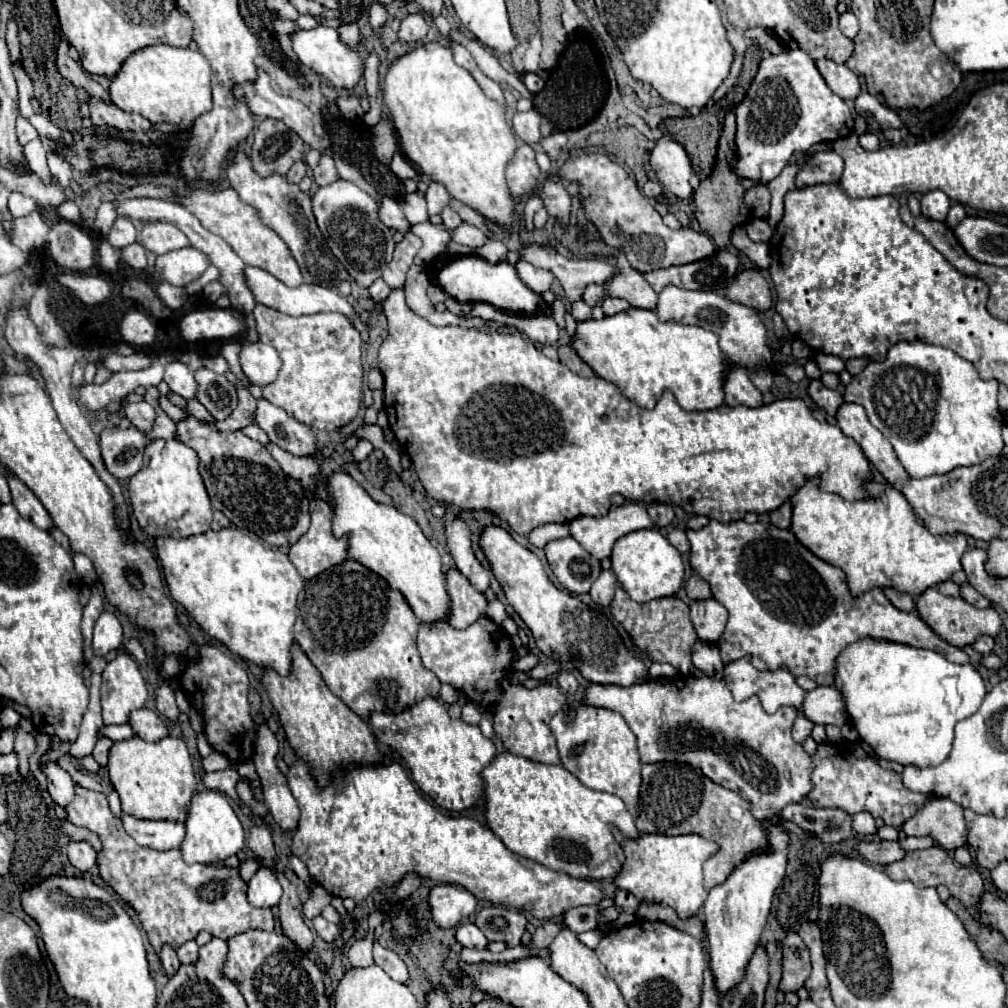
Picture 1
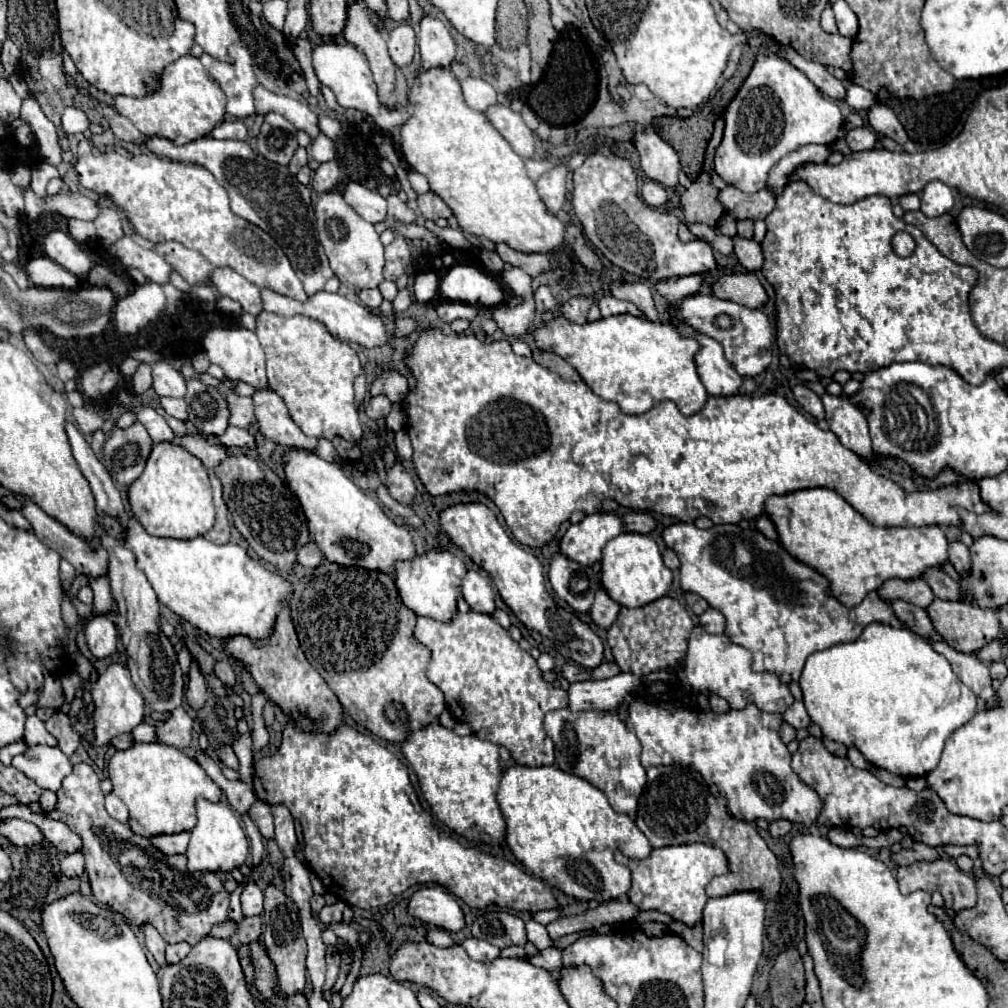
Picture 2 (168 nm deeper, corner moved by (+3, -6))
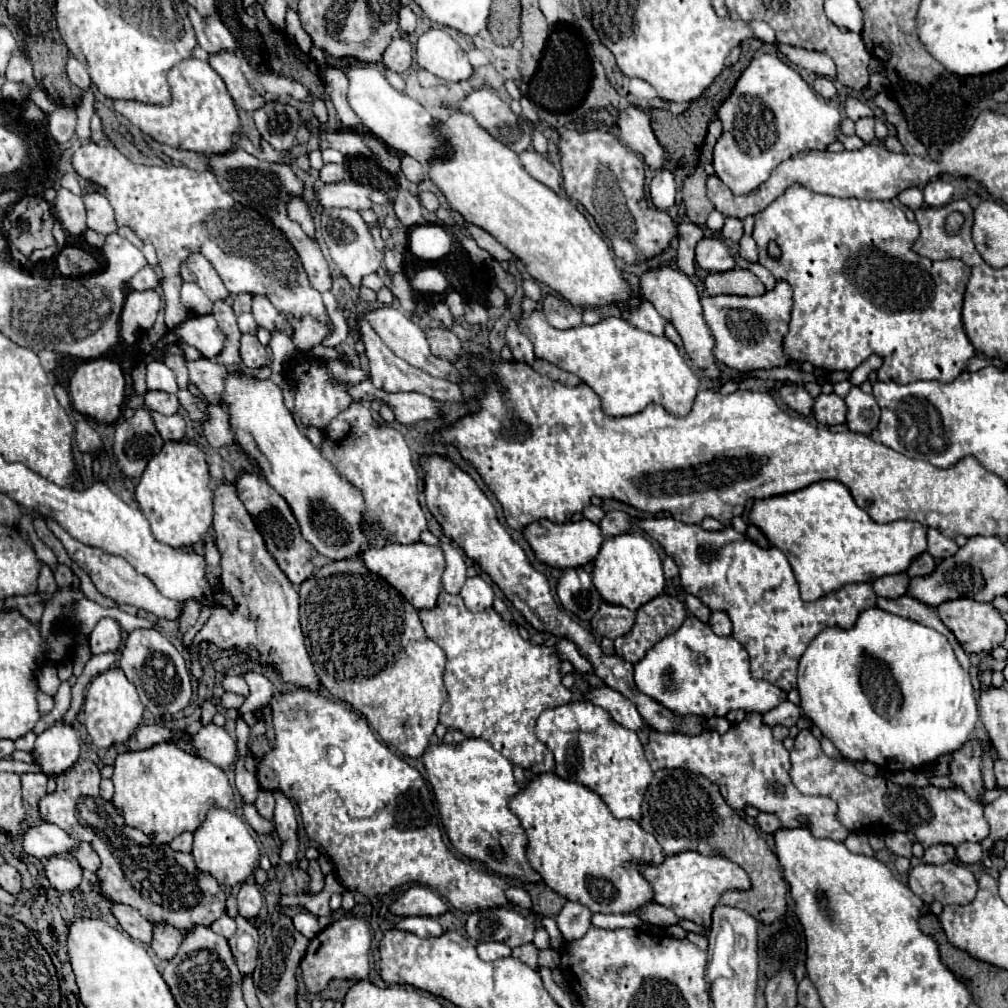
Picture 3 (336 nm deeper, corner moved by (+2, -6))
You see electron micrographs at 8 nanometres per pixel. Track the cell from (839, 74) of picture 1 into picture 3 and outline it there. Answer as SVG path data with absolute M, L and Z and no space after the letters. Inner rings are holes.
M818 77L814 81L814 89L824 97L824 99L832 99L836 95L836 87L828 77Z

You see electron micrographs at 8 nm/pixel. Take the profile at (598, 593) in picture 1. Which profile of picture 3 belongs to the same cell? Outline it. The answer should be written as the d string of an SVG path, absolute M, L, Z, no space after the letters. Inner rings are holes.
M604 601L596 611L596 615L592 617L590 625L598 635L616 639L618 635L624 635L634 625L634 611Z

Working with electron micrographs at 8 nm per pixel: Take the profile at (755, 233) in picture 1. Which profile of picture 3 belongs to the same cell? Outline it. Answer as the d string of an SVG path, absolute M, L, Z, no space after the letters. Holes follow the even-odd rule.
M728 217L726 223L724 223L724 229L722 229L722 235L734 243L738 243L744 235L744 229L742 229L742 219L732 219Z

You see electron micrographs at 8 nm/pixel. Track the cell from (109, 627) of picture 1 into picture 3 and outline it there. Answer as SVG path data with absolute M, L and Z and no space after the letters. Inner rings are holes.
M104 617L98 621L98 625L92 629L90 633L90 649L92 653L108 653L108 651L116 651L122 643L120 639L120 627L114 619Z

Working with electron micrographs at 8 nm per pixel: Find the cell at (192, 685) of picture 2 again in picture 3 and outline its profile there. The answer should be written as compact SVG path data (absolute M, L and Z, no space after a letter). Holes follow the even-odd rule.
M222 483L216 489L214 533L216 533L216 545L222 555L220 583L224 591L228 591L234 597L236 609L228 611L216 605L212 609L210 619L196 633L190 645L190 671L194 679L200 681L204 677L198 649L200 649L200 643L208 641L218 645L224 651L238 649L244 655L248 655L252 661L260 665L270 665L280 675L282 681L320 693L322 683L306 653L304 635L298 621L298 609L300 609L298 591L282 573L278 563L266 551L264 539L258 533L250 513L244 509L242 501L238 499L234 485Z

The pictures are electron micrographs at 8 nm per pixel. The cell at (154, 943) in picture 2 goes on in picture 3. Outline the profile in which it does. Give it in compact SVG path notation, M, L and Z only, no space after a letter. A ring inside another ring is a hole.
M112 905L112 913L130 937L134 937L142 943L152 943L154 925L146 917L142 917L136 909L132 909L128 905Z

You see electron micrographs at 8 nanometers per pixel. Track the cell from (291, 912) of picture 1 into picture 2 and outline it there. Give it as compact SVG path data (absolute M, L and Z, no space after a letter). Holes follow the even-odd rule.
M267 887L265 889L265 933L263 933L263 947L265 953L269 955L275 973L277 973L277 995L295 995L301 993L305 987L305 955L307 955L307 945L301 935L301 923L299 923L299 913L297 905L281 893L277 887Z

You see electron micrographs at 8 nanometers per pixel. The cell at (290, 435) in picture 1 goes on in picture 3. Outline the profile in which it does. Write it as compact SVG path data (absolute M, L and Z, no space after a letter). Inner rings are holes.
M200 359L200 361L190 361L188 371L190 371L190 381L198 387L198 391L212 405L222 405L226 377L230 377L234 373L244 373L244 367L238 363L218 365L218 363L212 363L208 359Z

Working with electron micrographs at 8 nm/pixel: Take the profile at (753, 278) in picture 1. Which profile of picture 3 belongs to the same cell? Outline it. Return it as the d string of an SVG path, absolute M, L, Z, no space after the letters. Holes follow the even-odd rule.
M730 269L724 273L710 273L704 281L708 295L764 295L762 281L748 269Z

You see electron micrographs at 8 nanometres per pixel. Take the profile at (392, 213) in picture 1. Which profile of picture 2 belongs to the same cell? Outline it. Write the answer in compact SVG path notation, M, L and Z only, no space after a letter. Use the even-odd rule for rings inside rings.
M349 181L343 189L343 199L369 223L379 223L387 215L385 199L377 191L371 191L361 183Z

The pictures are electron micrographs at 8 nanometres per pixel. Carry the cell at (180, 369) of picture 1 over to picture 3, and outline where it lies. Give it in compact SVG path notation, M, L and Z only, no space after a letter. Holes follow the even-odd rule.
M158 361L148 363L146 383L148 383L148 389L158 389L164 393L174 393L174 395L178 393L178 385L176 385L176 377L172 369L168 369L164 363L158 363Z

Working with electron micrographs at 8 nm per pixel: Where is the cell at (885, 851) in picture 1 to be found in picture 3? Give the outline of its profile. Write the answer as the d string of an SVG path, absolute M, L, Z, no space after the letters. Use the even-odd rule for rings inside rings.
M932 845L924 851L922 861L930 863L930 865L942 865L942 863L952 861L954 855L956 855L956 849L950 845Z

